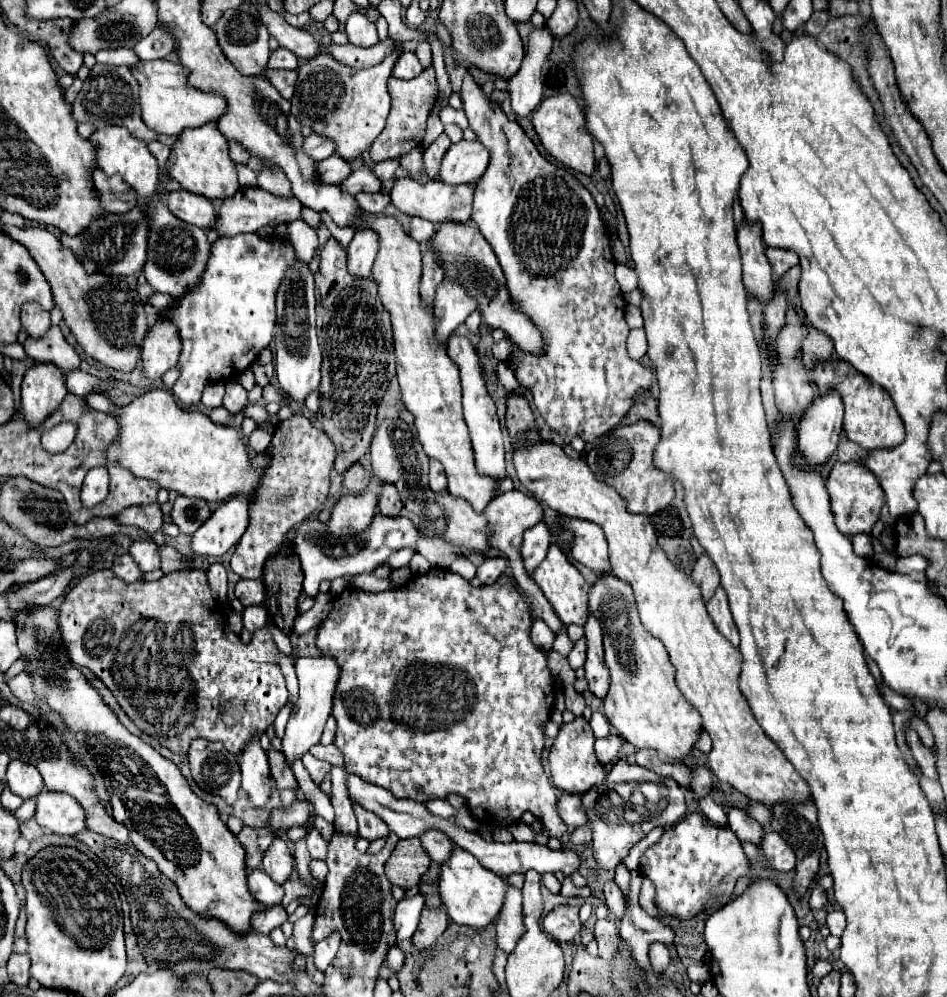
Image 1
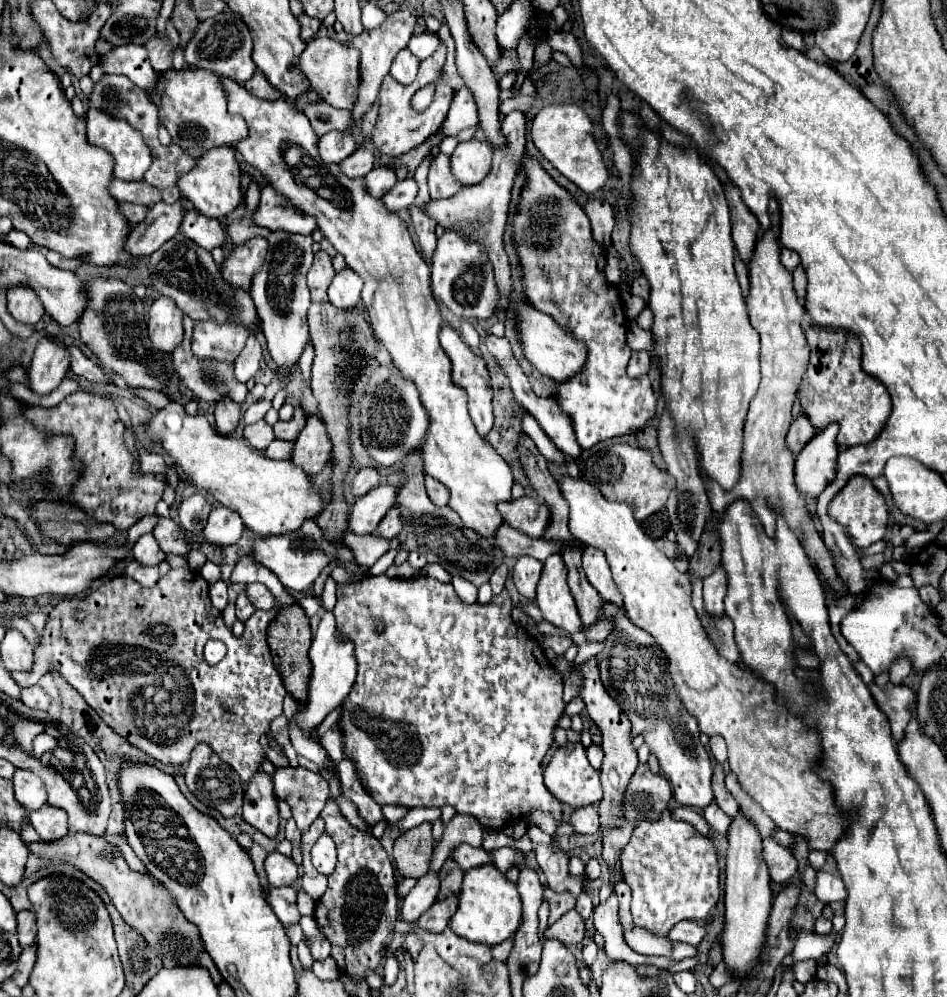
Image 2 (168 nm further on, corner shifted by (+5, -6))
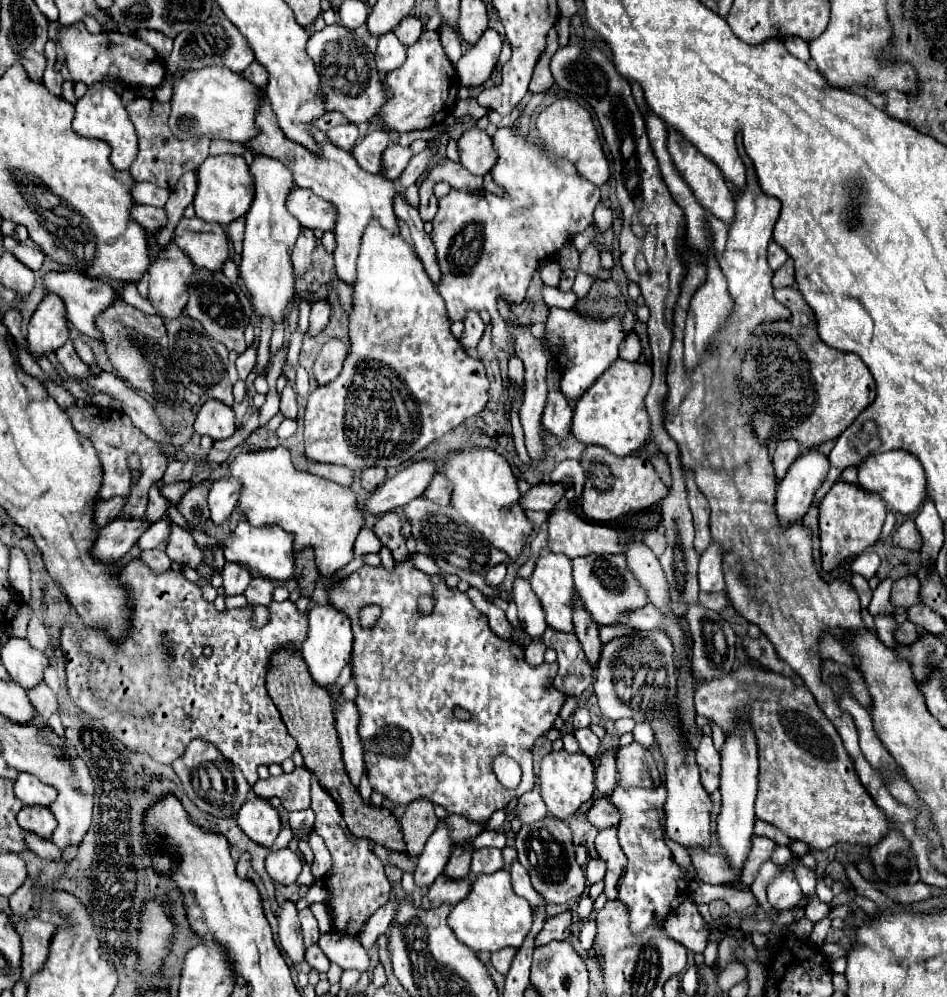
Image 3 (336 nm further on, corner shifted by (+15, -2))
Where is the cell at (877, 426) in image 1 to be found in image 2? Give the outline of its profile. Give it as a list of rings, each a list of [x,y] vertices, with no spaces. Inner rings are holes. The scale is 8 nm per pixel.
[[[808,325],[806,339],[810,345],[808,369],[802,377],[798,399],[802,413],[810,419],[816,431],[826,429],[832,421],[840,425],[836,443],[842,447],[860,445],[872,441],[892,411],[892,401],[888,389],[872,375],[866,375],[862,369],[862,349],[854,333],[832,327]]]

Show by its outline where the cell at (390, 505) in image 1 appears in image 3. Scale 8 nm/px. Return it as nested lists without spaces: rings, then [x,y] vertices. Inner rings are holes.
[[[396,511],[384,513],[372,527],[372,531],[378,535],[382,545],[386,545],[392,551],[392,555],[398,563],[402,563],[410,555],[406,549],[406,539],[402,537],[400,529],[402,529],[402,521]]]

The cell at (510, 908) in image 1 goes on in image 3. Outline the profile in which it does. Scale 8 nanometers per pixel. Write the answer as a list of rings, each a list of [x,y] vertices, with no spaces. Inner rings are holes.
[[[500,949],[500,951],[496,951],[496,953],[490,955],[490,961],[492,961],[492,965],[494,965],[502,975],[506,975],[508,969],[510,969],[510,965],[512,965],[514,955],[516,955],[516,949]]]

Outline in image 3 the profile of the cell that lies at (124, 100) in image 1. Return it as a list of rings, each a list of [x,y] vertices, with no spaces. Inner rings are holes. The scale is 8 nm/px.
[[[136,97],[134,101],[130,101],[126,105],[126,111],[136,127],[138,133],[138,143],[140,149],[144,153],[138,153],[138,157],[134,159],[132,167],[128,169],[128,173],[132,175],[134,181],[150,181],[158,187],[164,189],[174,189],[176,181],[186,173],[186,171],[194,171],[196,165],[200,165],[210,153],[208,153],[208,145],[210,139],[200,137],[200,139],[188,139],[188,141],[178,141],[176,137],[172,137],[170,127],[168,127],[168,113],[170,113],[170,105],[160,105],[150,99],[144,97]]]

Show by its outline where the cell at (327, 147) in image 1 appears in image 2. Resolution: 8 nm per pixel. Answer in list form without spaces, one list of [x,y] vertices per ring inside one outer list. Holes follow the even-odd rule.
[[[330,131],[330,133],[326,133],[326,135],[320,137],[318,149],[320,149],[324,161],[340,163],[340,161],[344,161],[346,157],[350,157],[358,149],[358,141],[354,139],[352,133]]]

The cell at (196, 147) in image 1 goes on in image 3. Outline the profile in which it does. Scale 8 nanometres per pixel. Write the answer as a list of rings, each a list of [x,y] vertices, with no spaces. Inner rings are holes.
[[[210,155],[198,169],[196,169],[196,195],[194,195],[194,209],[196,217],[200,217],[206,223],[218,223],[226,227],[230,221],[238,219],[250,209],[250,203],[254,199],[254,187],[252,177],[248,171],[248,165],[244,157],[240,155]]]

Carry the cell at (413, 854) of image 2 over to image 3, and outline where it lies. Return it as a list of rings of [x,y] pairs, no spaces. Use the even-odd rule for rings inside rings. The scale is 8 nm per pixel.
[[[412,801],[412,805],[406,807],[406,813],[400,819],[400,831],[404,835],[406,843],[406,855],[416,859],[432,831],[436,829],[438,817],[434,815],[434,805],[430,801]]]

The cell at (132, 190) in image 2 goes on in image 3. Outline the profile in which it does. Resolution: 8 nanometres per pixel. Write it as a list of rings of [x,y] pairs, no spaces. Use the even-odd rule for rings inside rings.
[[[138,181],[138,183],[132,185],[132,197],[140,205],[164,207],[168,195],[170,195],[168,189],[160,189],[160,187],[156,187],[152,183],[146,183],[146,181]]]

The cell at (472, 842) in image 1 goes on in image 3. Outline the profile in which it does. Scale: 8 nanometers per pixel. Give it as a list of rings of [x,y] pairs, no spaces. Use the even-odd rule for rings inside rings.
[[[590,859],[588,861],[588,865],[586,865],[586,879],[590,883],[600,881],[604,877],[604,873],[606,873],[606,865],[600,859]]]

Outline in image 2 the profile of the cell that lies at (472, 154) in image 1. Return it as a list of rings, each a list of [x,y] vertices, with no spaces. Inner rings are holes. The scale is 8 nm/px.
[[[470,139],[460,143],[452,153],[452,173],[464,185],[480,183],[492,169],[492,145],[488,141]]]

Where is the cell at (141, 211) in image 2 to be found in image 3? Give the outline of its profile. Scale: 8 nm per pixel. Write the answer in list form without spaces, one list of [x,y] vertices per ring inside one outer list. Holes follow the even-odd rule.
[[[134,205],[130,209],[130,217],[142,225],[142,229],[146,231],[156,231],[158,227],[162,227],[166,223],[166,213],[158,207],[146,207],[146,205]]]

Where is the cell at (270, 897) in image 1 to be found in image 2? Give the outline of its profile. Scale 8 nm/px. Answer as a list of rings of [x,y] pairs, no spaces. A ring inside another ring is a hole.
[[[272,887],[266,895],[272,911],[282,921],[284,927],[300,921],[300,913],[296,909],[296,889],[292,887]]]

